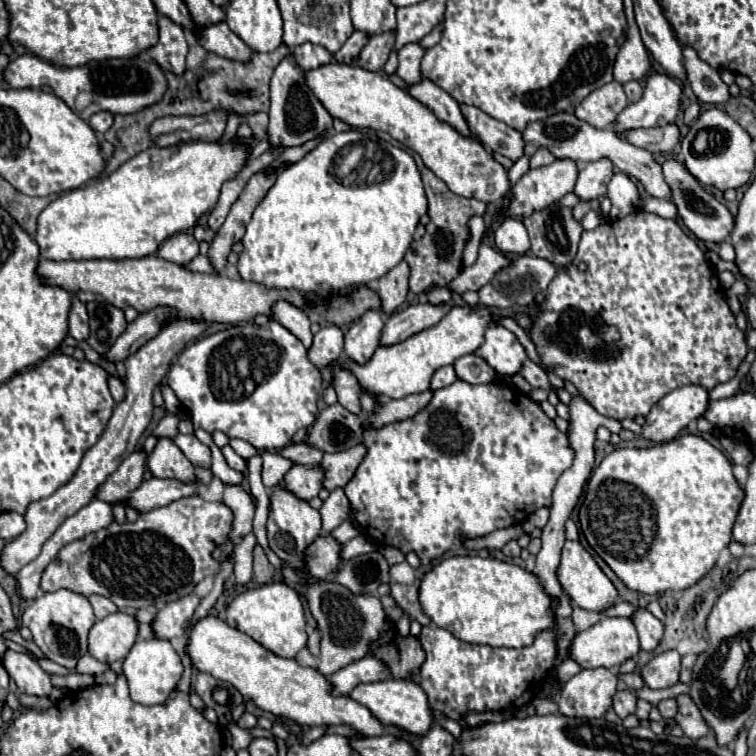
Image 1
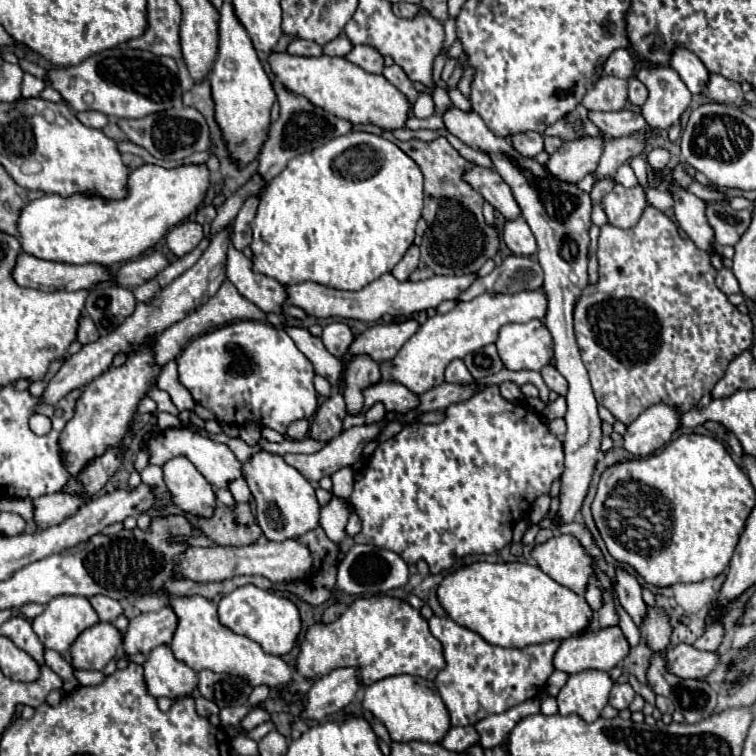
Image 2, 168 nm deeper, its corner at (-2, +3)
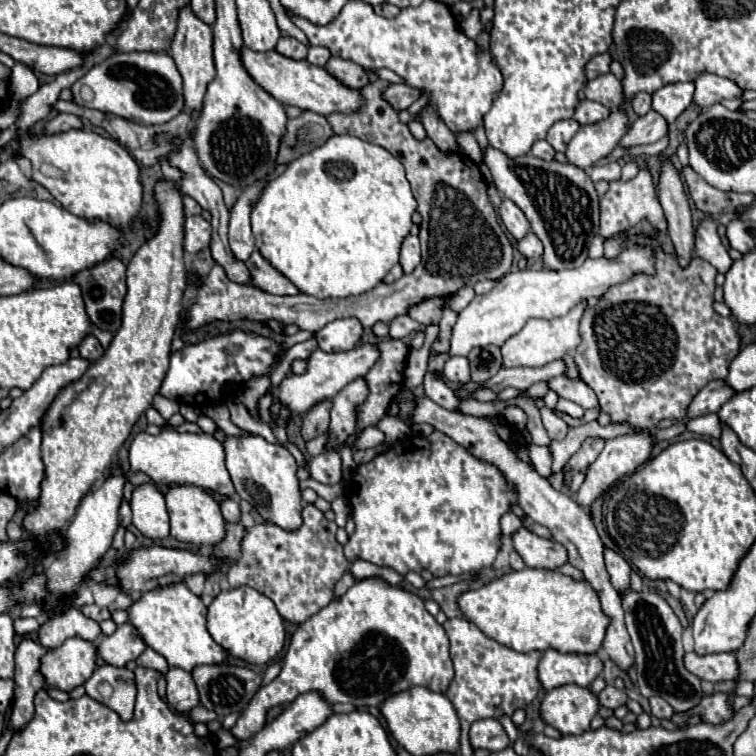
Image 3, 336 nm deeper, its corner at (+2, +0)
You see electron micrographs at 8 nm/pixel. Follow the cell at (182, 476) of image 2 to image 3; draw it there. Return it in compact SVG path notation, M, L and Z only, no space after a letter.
M170 484L166 492L166 506L170 514L170 536L182 542L190 542L196 546L216 544L224 538L224 518L218 502L198 486L186 484Z

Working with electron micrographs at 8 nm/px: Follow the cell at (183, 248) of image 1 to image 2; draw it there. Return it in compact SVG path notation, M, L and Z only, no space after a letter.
M184 221L184 223L176 225L166 235L166 247L176 257L182 257L182 255L190 253L202 241L202 237L204 237L204 231L202 231L200 223L196 223L196 221Z

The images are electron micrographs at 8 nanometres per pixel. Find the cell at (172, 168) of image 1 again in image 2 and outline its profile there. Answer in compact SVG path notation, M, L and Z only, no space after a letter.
M142 165L130 173L130 195L120 201L86 197L80 193L68 199L60 195L42 195L30 201L20 213L18 233L22 251L44 261L68 265L112 265L132 261L198 209L210 185L208 175L210 171L206 165L178 169Z

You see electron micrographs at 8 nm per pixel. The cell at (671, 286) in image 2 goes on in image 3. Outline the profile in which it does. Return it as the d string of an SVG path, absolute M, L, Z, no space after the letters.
M616 234L616 236L610 236L604 240L604 256L614 260L622 250L630 248L630 246L652 246L654 250L654 260L656 260L656 272L654 274L634 274L634 278L628 278L626 282L618 284L618 286L610 286L610 290L598 300L598 306L594 308L588 308L584 310L582 314L582 320L580 320L580 346L574 350L574 362L580 370L580 378L594 390L594 394L598 396L598 402L600 402L600 410L606 412L614 424L630 424L634 428L646 428L646 430L652 430L658 426L660 420L668 418L668 420L682 420L686 418L686 410L694 398L694 394L698 394L698 390L702 390L702 386L706 386L710 380L716 380L716 378L726 378L728 376L728 366L730 362L738 356L740 352L740 334L736 330L736 322L732 322L732 318L722 318L716 310L714 310L714 278L716 278L716 268L712 264L708 264L706 260L702 258L690 258L690 266L678 266L678 258L674 258L674 254L668 254L660 240L650 236L650 234L634 234L634 236L628 236L628 234Z

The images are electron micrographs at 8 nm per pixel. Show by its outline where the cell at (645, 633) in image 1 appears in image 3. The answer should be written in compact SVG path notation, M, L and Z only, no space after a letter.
M604 550L606 556L606 570L610 574L610 582L616 592L622 596L622 590L630 590L630 564L614 550Z

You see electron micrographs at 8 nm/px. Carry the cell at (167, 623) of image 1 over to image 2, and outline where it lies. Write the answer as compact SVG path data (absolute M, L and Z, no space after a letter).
M164 607L156 613L140 613L138 617L130 619L122 637L122 649L126 655L148 655L152 649L170 643L174 627L176 615L170 607Z

